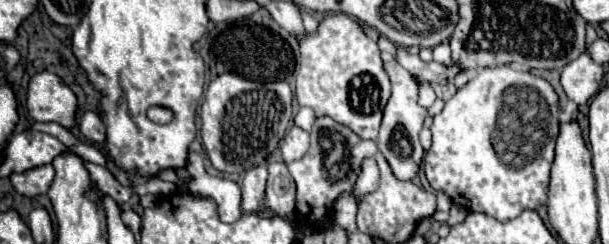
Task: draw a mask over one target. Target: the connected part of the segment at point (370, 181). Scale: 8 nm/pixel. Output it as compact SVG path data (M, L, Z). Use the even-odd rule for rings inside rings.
M365 160L363 162L363 172L361 176L357 178L357 184L355 184L355 196L363 196L363 194L369 194L377 188L377 182L379 182L379 170L377 170L377 164L373 160Z

